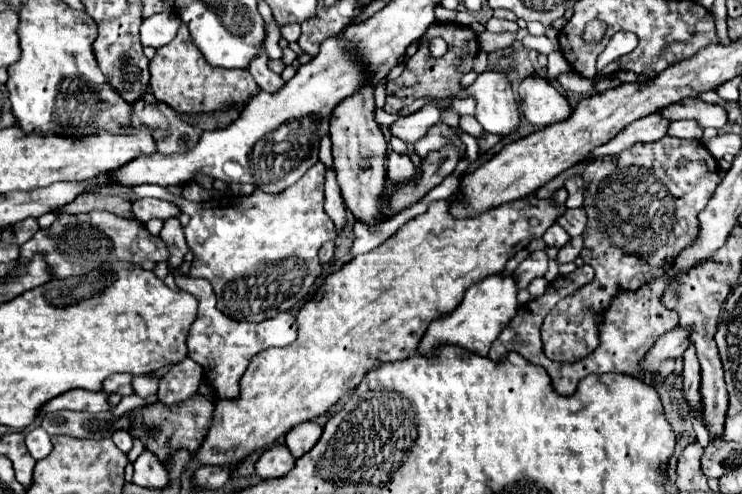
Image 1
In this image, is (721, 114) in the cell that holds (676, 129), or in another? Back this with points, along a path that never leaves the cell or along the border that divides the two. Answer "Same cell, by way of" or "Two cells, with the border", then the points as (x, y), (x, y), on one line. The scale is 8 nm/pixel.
Two cells, with the border (669, 122), (691, 120), (694, 121), (694, 124), (696, 124), (698, 128), (701, 128), (703, 130)

